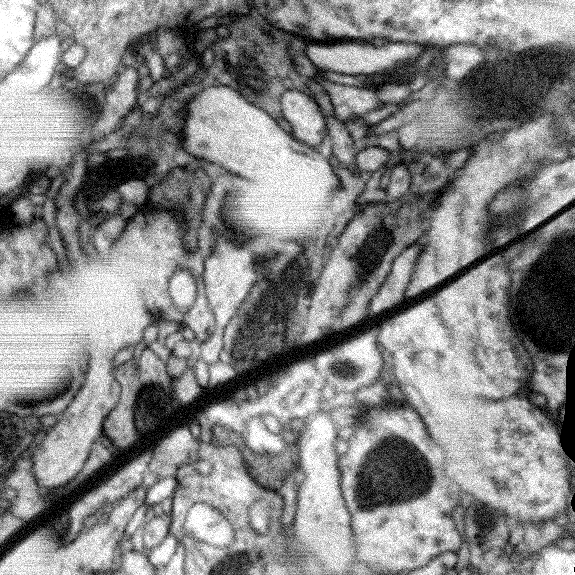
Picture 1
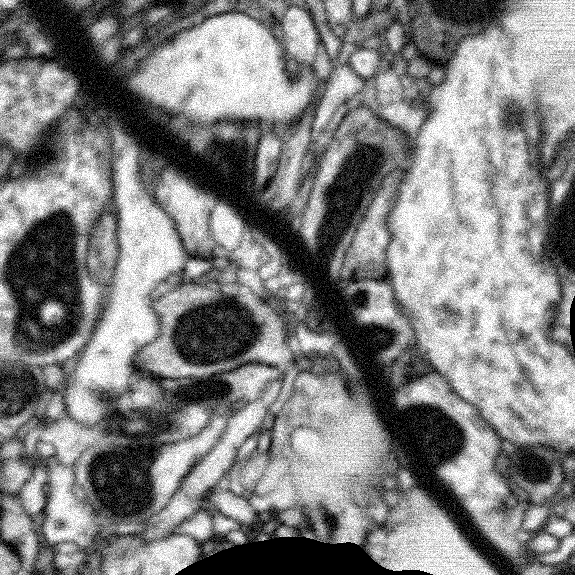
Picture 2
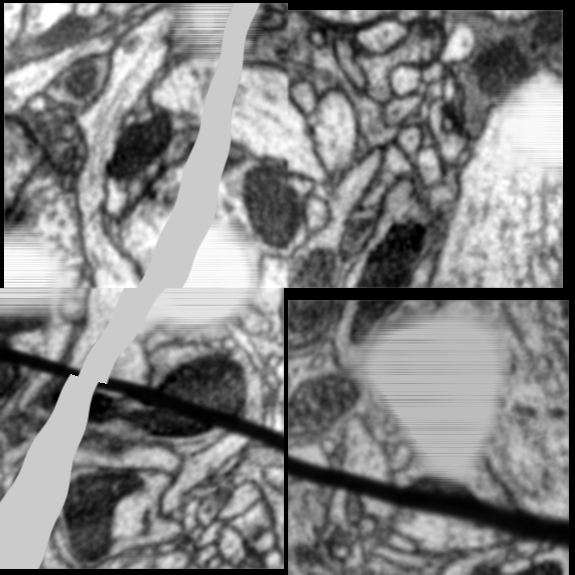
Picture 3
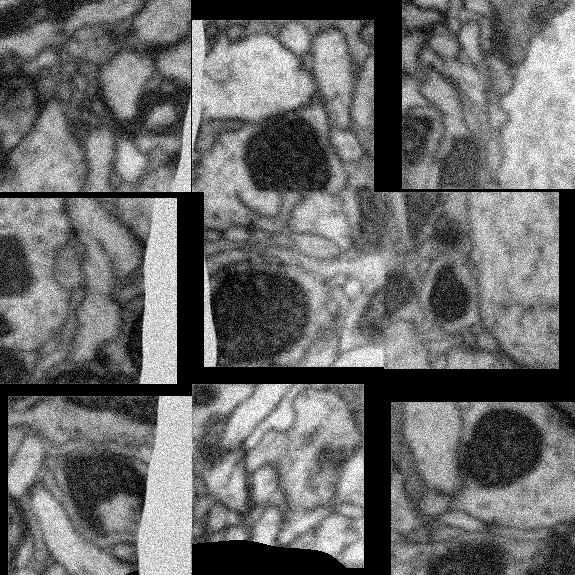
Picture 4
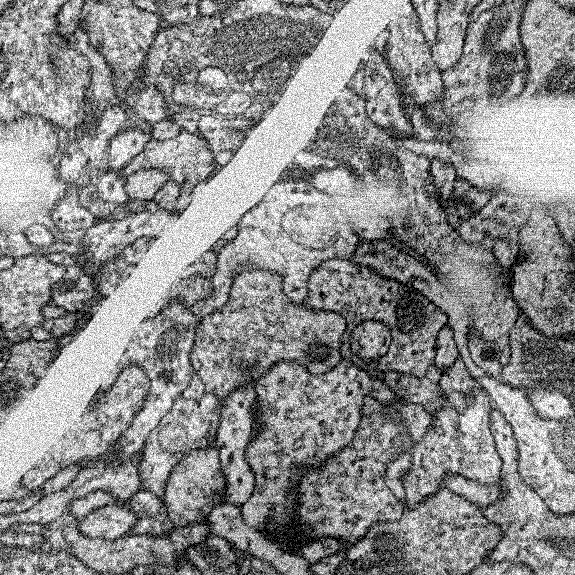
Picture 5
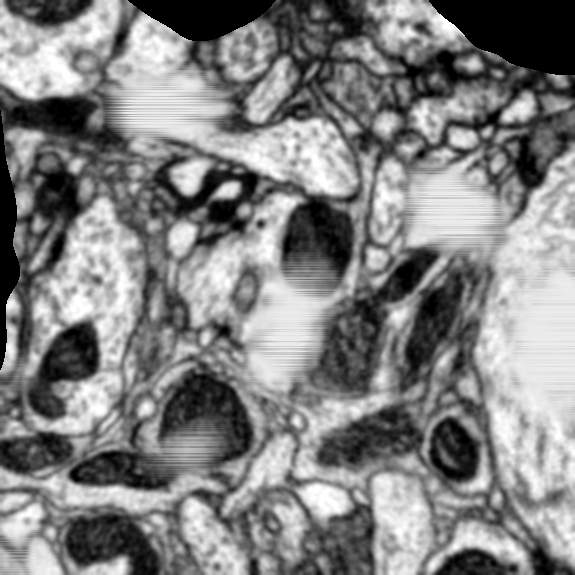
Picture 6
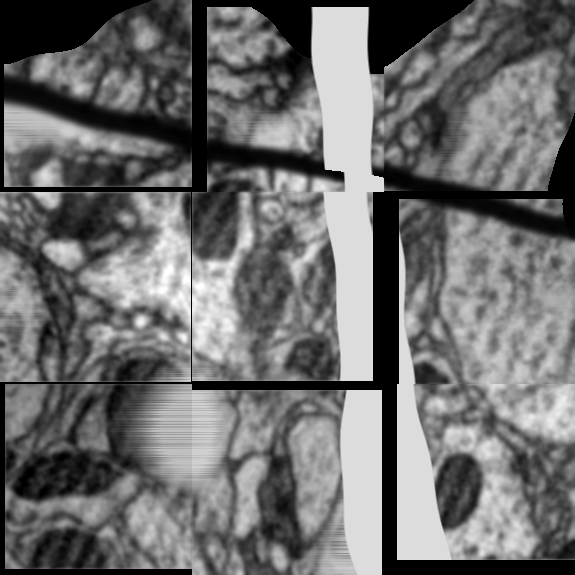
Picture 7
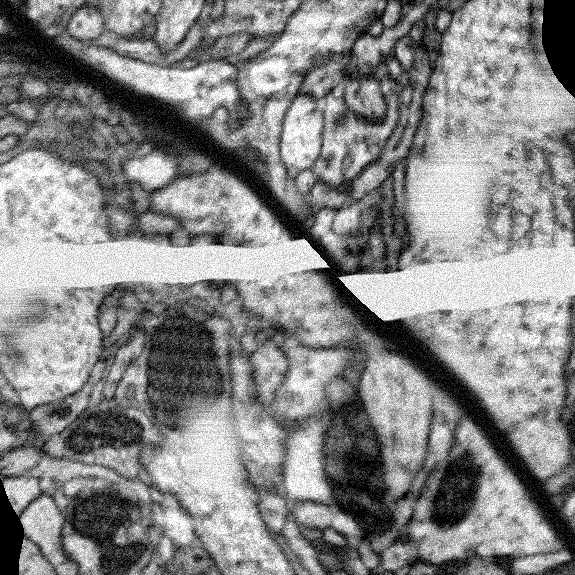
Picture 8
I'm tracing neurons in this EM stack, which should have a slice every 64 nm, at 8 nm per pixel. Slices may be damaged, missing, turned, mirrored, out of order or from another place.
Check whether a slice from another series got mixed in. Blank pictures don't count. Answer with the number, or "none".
5

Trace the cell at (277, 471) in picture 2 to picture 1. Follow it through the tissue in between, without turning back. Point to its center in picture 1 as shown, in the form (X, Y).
(161, 556)

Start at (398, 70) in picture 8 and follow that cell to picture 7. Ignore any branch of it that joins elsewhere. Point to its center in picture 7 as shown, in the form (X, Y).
(393, 156)

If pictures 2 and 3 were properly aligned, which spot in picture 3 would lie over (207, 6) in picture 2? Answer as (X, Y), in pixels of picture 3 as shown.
(249, 58)

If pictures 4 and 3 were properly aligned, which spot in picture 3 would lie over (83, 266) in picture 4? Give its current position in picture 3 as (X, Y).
(89, 299)

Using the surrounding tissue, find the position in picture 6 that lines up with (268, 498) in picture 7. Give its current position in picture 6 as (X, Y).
(342, 529)

